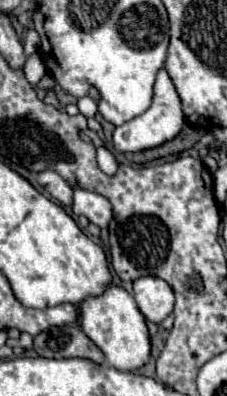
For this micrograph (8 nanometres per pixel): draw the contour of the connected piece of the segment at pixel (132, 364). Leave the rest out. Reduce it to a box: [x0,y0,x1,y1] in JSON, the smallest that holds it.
[81,286,151,370]

